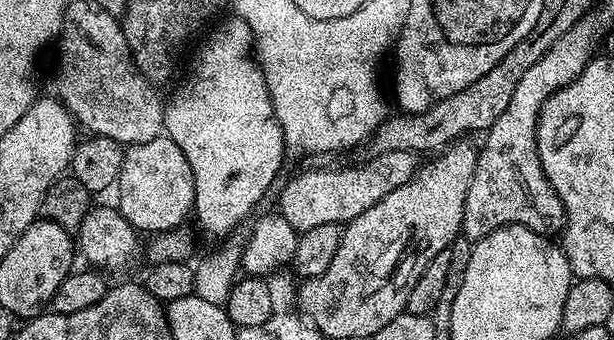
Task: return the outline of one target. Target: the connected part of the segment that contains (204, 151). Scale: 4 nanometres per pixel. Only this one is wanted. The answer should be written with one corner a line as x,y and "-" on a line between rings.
230,16
227,22
222,22
210,34
210,39
198,50
198,55
194,58
194,63
190,66
190,71
186,74
186,79
174,90
174,95
165,99
162,107
162,124
165,137
171,138
178,145
180,152
188,160
192,168
192,180
194,181
194,208
193,217
198,217
198,226
206,234
211,234
214,240
221,240
226,235
233,232
236,227
243,225
247,221
246,217
252,215
258,209
258,203
267,197
266,189
274,182
274,177
278,174
278,169
282,166
282,154
284,155
284,143
282,141
282,129
274,115
274,109
270,103
270,93
266,87
266,77
262,75
262,67
256,57
256,47
254,45
254,34
248,28
248,24
237,16

